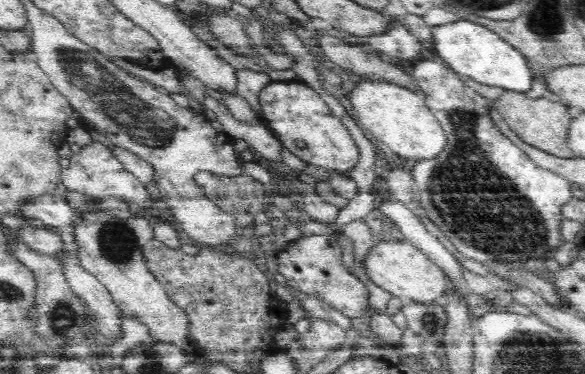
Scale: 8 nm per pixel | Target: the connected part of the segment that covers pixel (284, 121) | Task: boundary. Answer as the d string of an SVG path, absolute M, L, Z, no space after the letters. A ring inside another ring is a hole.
M299 78L271 81L262 89L259 103L262 121L267 123L286 150L290 150L305 163L320 166L327 172L337 170L348 173L360 160L358 147L342 120L334 116L320 95ZM296 142L305 142L307 149L298 149Z

